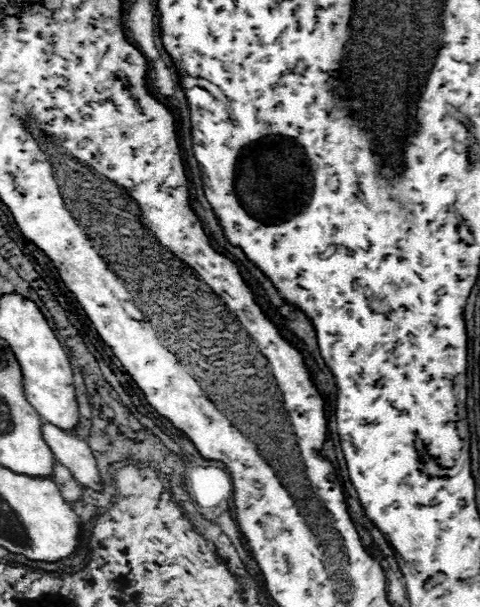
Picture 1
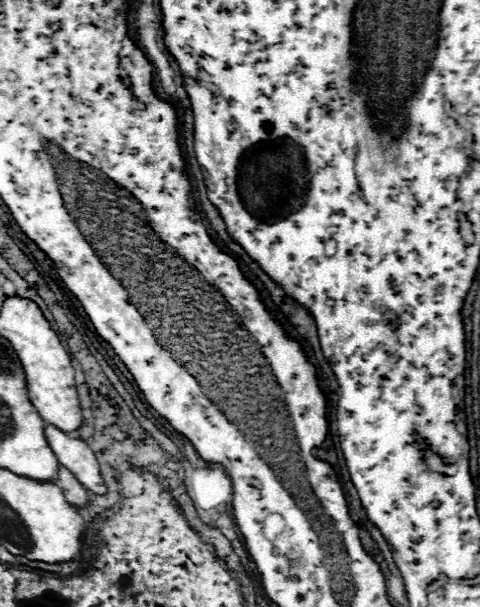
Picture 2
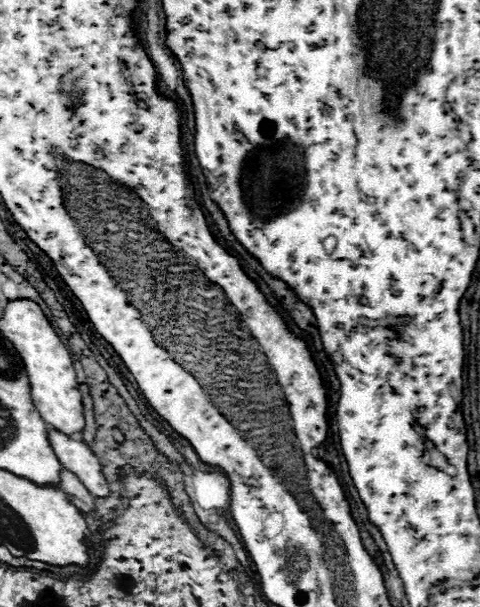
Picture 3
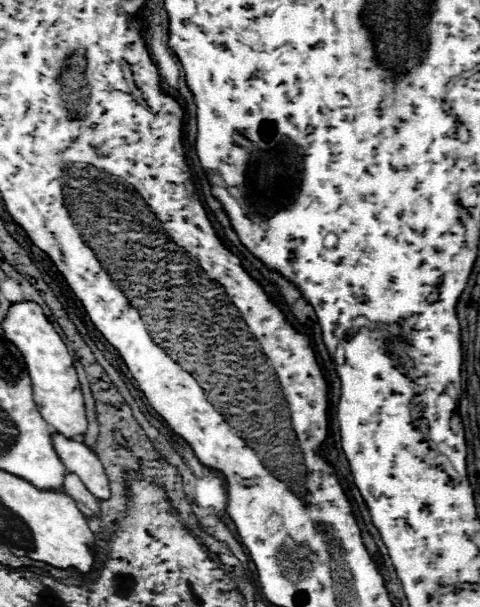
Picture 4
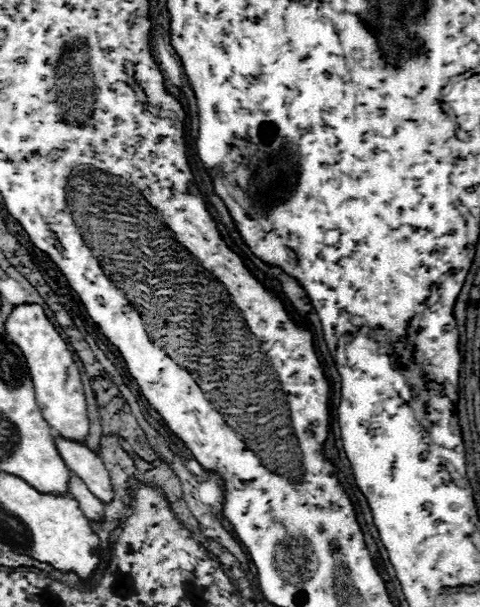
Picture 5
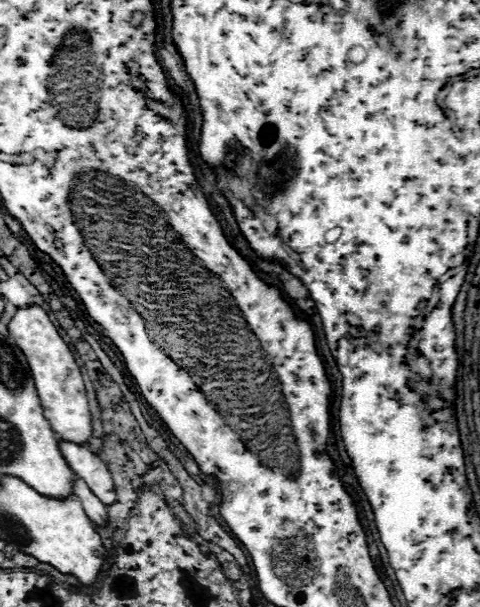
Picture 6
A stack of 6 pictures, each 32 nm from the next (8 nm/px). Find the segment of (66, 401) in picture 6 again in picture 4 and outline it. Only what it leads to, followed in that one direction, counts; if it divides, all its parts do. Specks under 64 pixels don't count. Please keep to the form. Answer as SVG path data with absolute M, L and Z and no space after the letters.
M18 302L12 304L8 310L6 320L2 322L4 336L20 348L26 364L28 364L28 374L32 380L32 390L34 390L34 400L36 406L40 408L40 414L44 420L62 436L74 438L74 436L84 436L88 430L88 420L86 420L86 408L84 408L84 396L82 388L78 382L78 374L74 368L74 360L54 330L54 326L48 322L44 316L42 308L34 302Z

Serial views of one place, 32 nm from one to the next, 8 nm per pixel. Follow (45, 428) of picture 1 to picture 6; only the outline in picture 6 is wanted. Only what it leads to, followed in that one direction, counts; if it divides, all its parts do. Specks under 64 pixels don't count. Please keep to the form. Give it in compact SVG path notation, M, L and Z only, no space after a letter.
M60 440L60 452L66 458L68 466L72 468L72 472L78 478L82 478L88 484L88 488L92 488L92 492L106 506L116 502L116 488L114 488L112 474L100 456L90 452L86 446L78 446L72 442L62 442L62 440Z

